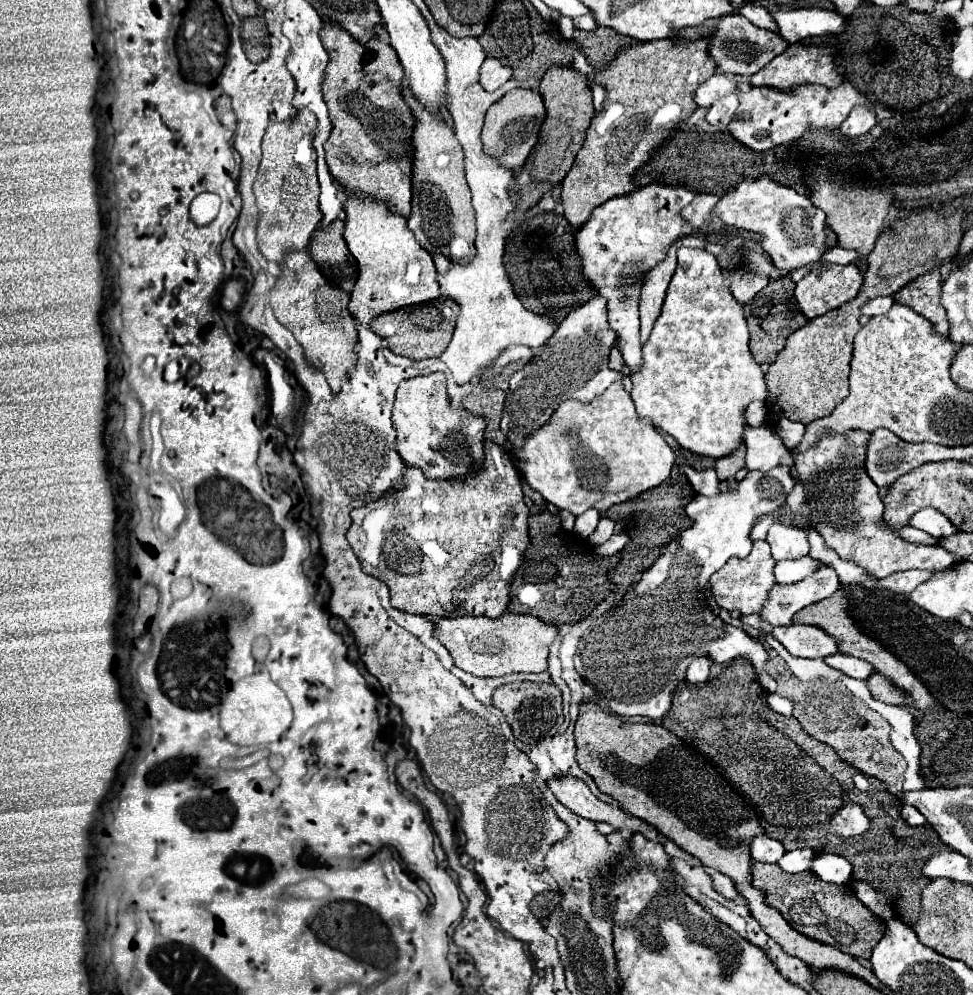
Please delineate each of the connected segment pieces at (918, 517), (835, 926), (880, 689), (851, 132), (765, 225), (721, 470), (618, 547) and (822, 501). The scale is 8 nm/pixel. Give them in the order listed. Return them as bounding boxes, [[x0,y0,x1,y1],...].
[[910,509,956,539],[752,863,886,959],[866,673,914,707],[840,107,876,137],[716,177,826,273],[714,447,746,481],[594,532,630,557],[790,431,954,579]]

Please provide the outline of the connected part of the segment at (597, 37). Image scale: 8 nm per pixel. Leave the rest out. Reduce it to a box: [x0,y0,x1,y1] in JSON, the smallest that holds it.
[574,27,638,65]

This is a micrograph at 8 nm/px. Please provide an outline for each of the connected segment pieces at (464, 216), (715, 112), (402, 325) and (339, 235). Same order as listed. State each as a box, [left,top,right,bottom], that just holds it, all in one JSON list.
[[402,87,476,261],[706,93,738,131],[370,297,460,361],[308,219,358,291]]

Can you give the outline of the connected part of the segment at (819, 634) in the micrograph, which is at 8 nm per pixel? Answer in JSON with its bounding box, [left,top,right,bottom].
[774,625,840,657]

